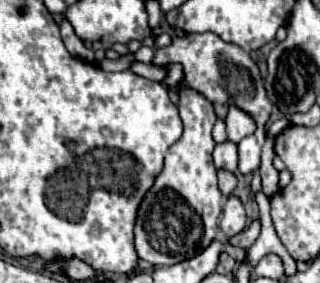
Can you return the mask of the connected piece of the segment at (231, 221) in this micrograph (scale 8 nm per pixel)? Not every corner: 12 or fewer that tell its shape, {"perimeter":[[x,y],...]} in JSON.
{"perimeter":[[234,195],[224,203],[220,229],[234,237],[246,227],[246,213]]}

